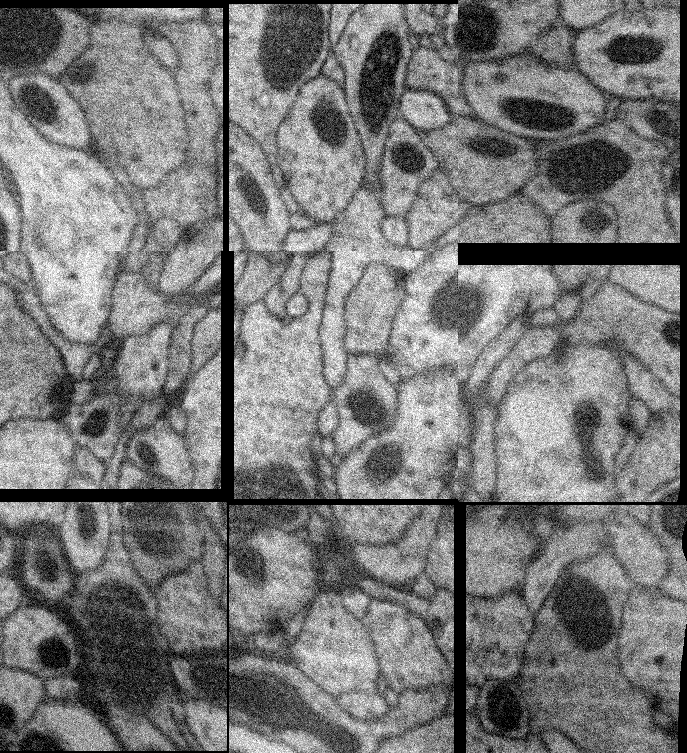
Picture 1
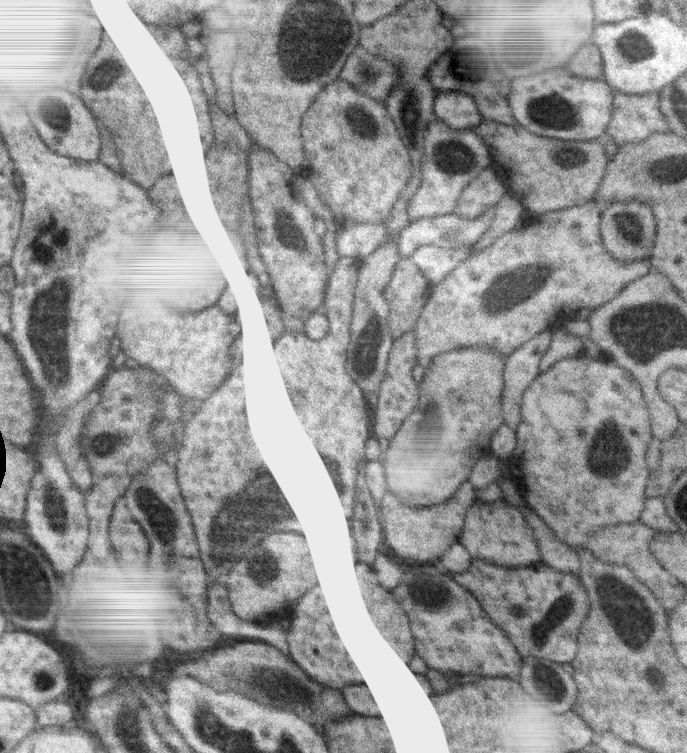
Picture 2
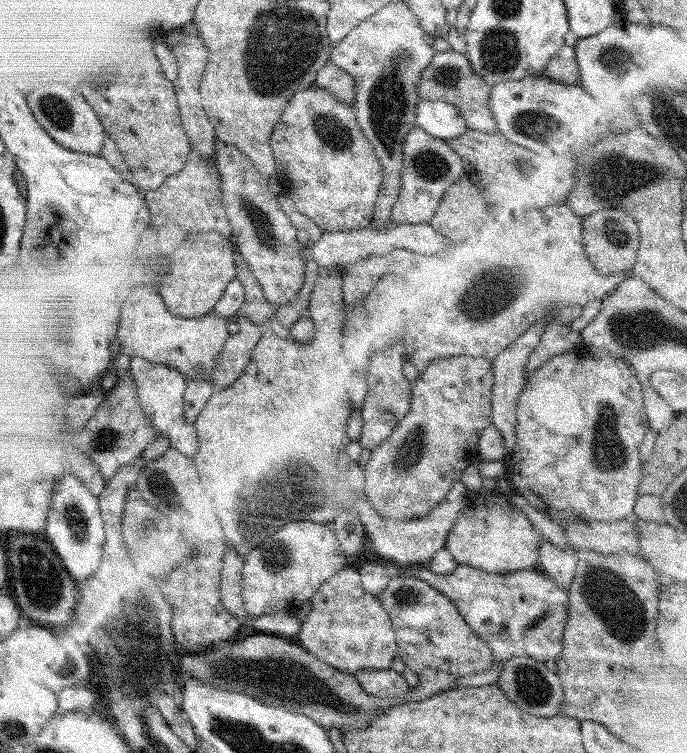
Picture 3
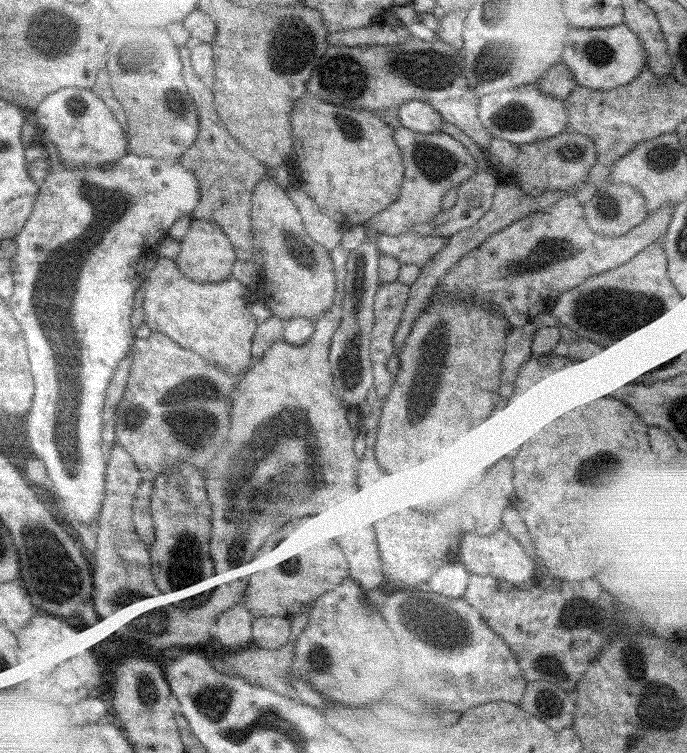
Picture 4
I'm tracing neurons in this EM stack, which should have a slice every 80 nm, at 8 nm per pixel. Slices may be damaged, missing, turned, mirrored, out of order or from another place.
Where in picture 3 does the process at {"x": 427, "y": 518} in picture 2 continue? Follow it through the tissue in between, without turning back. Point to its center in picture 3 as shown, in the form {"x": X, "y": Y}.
{"x": 412, "y": 542}

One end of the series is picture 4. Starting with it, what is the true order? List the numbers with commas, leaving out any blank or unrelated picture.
4, 2, 3, 1

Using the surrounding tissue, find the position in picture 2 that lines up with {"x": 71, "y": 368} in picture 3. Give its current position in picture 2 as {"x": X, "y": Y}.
{"x": 58, "y": 371}

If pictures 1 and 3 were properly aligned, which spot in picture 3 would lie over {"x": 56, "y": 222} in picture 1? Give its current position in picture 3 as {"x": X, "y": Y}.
{"x": 57, "y": 216}

